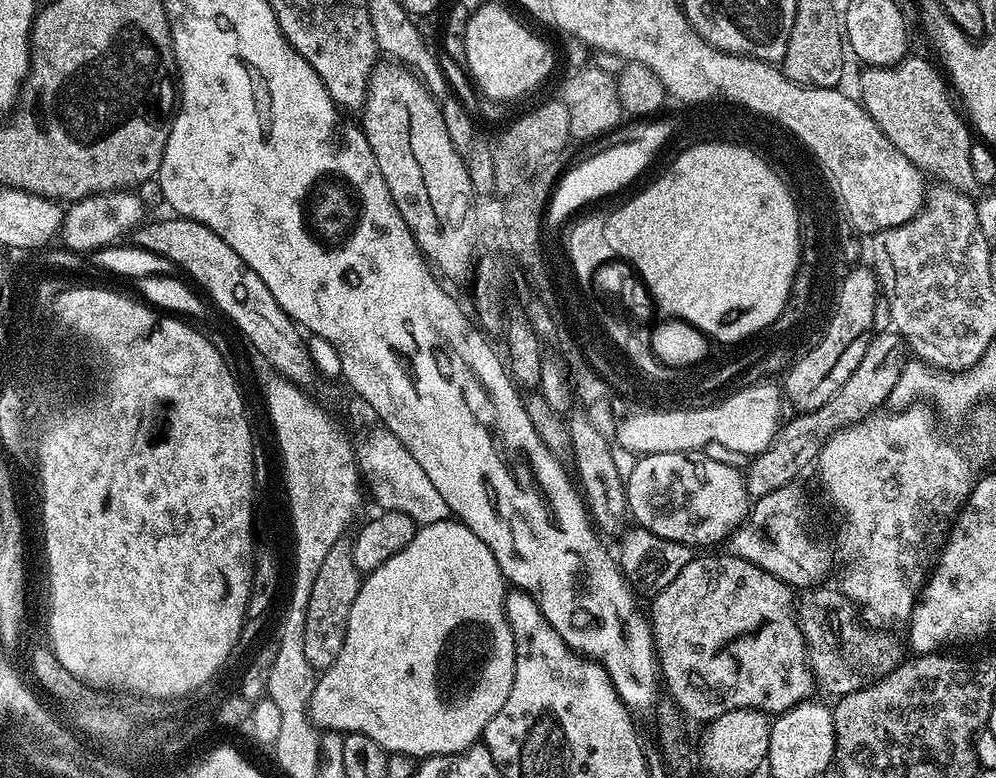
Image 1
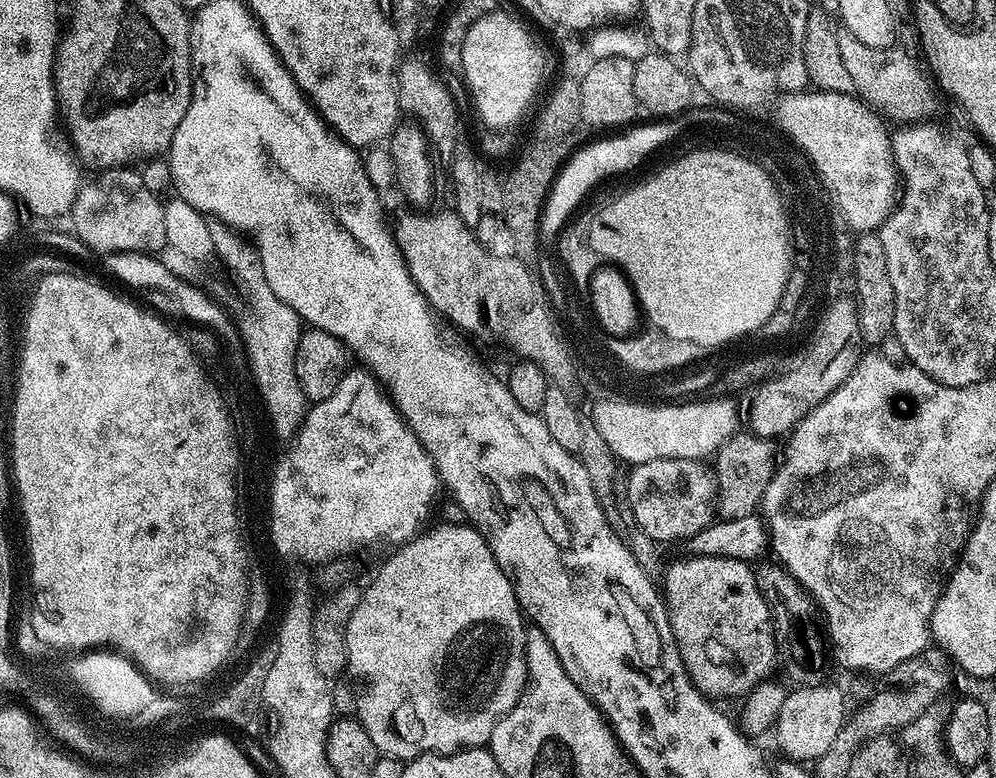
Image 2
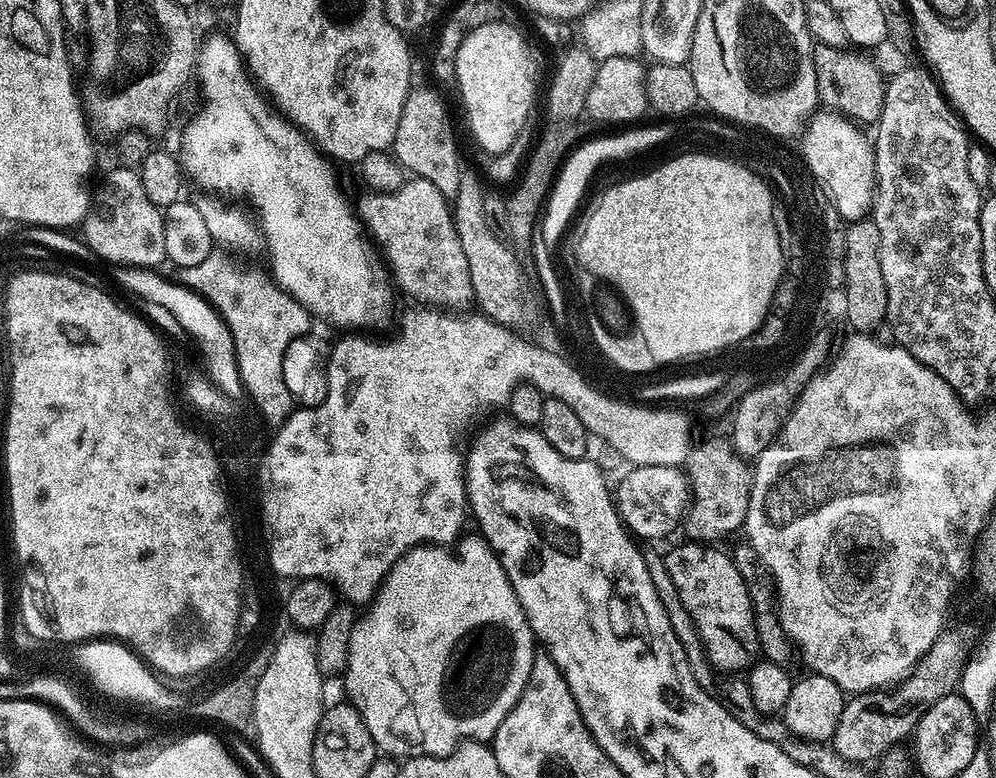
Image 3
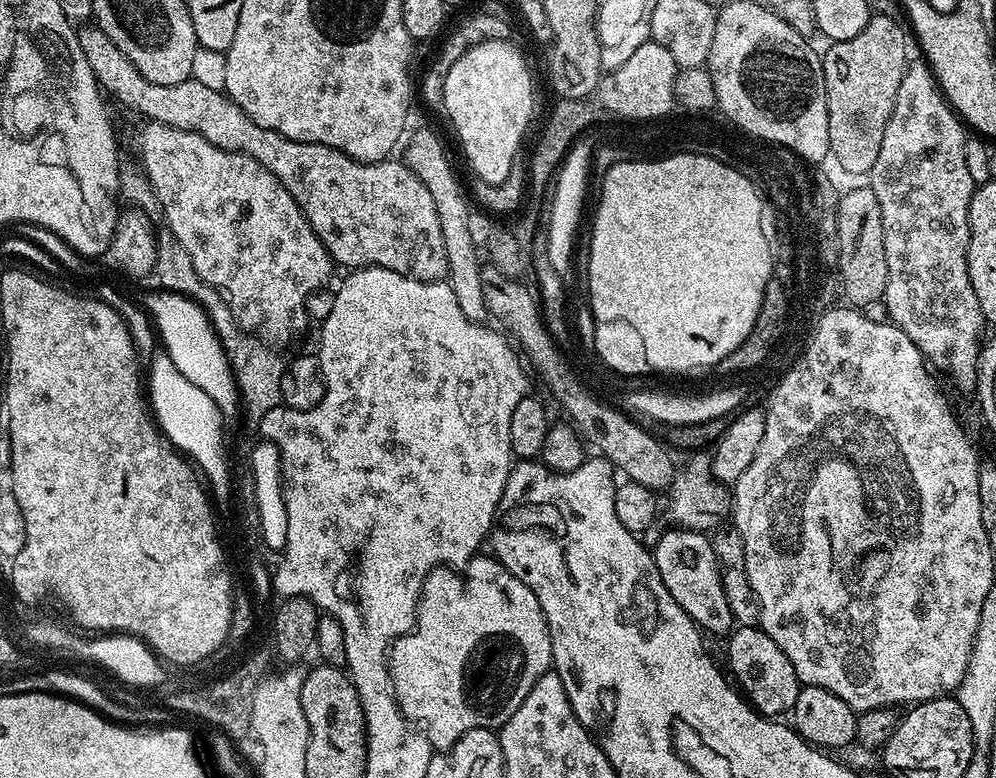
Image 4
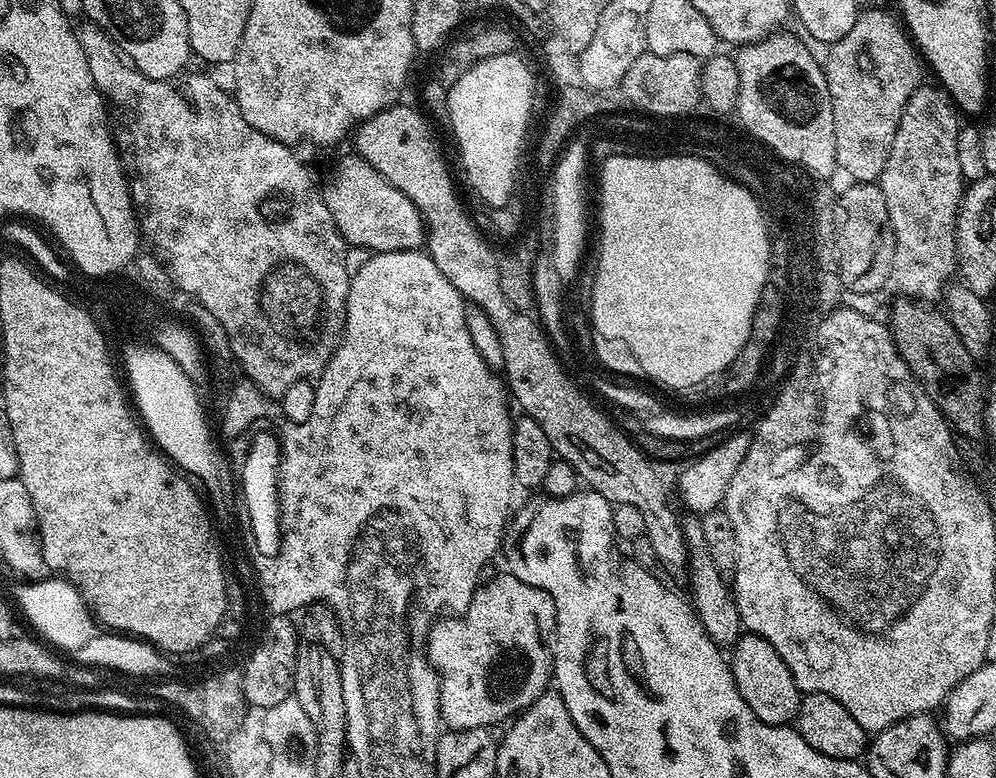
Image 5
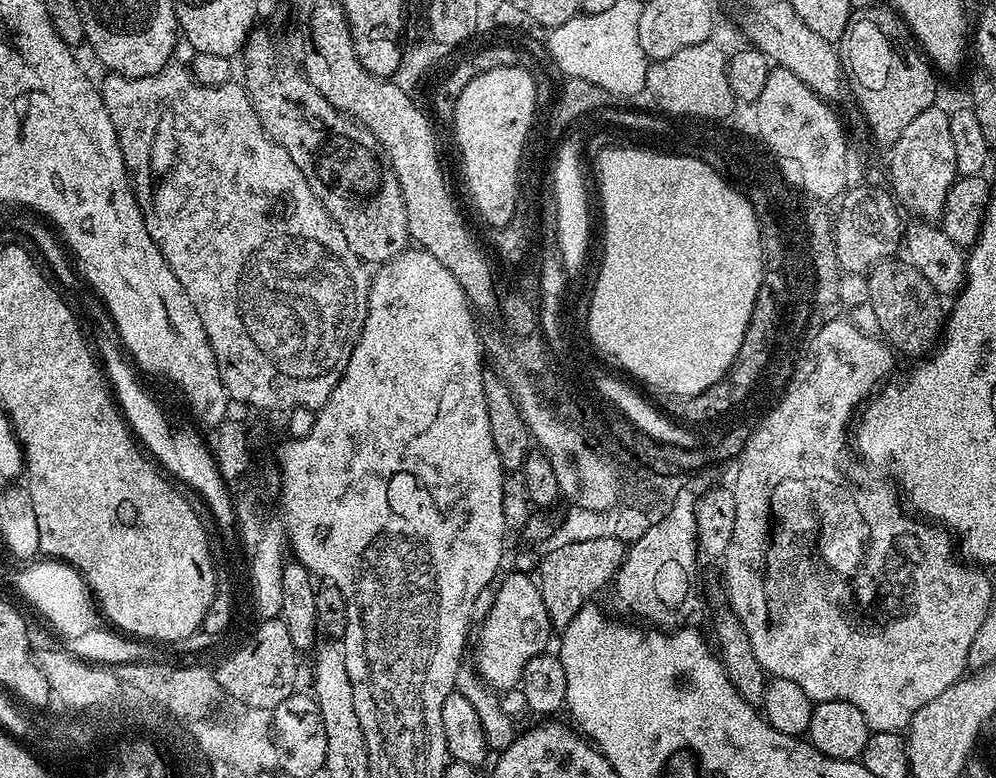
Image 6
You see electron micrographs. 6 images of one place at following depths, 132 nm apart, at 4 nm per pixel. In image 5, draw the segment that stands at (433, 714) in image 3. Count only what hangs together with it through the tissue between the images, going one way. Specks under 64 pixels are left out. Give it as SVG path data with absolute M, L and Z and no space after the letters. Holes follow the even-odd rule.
M497 574L492 581L479 585L476 593L472 596L470 606L462 614L452 614L447 618L441 618L433 624L428 631L428 639L426 641L426 655L428 663L435 670L440 678L440 718L441 721L449 729L458 728L486 728L491 729L492 724L503 725L505 722L511 721L513 717L524 711L525 708L537 700L543 692L549 687L550 677L552 676L552 641L556 631L556 607L550 598L550 594L546 594L546 590L542 590L538 586L530 586L526 582L522 582L518 578L514 578L510 574Z

